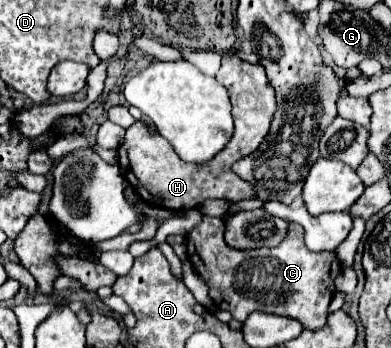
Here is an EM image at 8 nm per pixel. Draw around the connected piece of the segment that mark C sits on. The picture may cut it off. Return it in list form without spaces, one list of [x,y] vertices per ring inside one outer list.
[[[202,216],[202,220],[186,236],[190,264],[208,282],[210,294],[216,302],[220,302],[220,308],[230,310],[232,318],[238,322],[244,322],[254,310],[260,310],[298,318],[304,328],[310,330],[318,330],[326,324],[326,312],[336,292],[334,278],[338,276],[340,262],[334,252],[310,252],[302,240],[302,226],[296,222],[290,222],[288,226],[286,238],[274,248],[230,248],[222,236],[222,220],[210,216]]]

